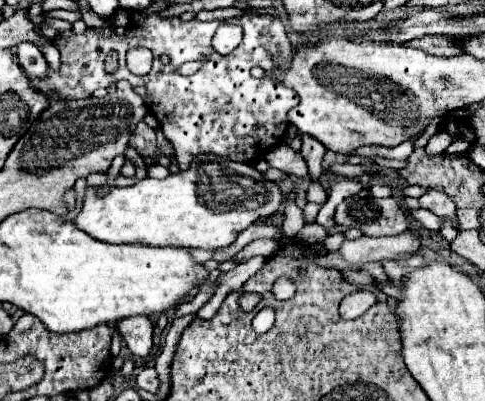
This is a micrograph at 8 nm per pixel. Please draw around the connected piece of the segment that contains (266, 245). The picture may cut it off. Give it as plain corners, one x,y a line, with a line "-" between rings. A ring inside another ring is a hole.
257,239
245,246
241,252
233,257
233,260
242,263
257,255
268,258
279,249
279,246
279,243
275,240

